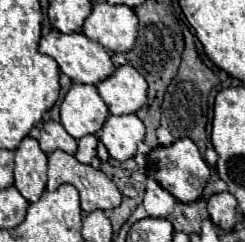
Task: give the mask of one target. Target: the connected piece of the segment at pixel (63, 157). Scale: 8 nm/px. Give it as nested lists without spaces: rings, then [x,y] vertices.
[[[54,150],[48,156],[48,190],[52,192],[60,184],[72,184],[80,192],[80,206],[82,206],[82,210],[86,214],[92,212],[92,210],[112,210],[122,200],[120,190],[116,188],[116,184],[102,170],[96,170],[90,164],[82,164],[74,156],[70,156],[70,154],[62,152],[62,150]]]

